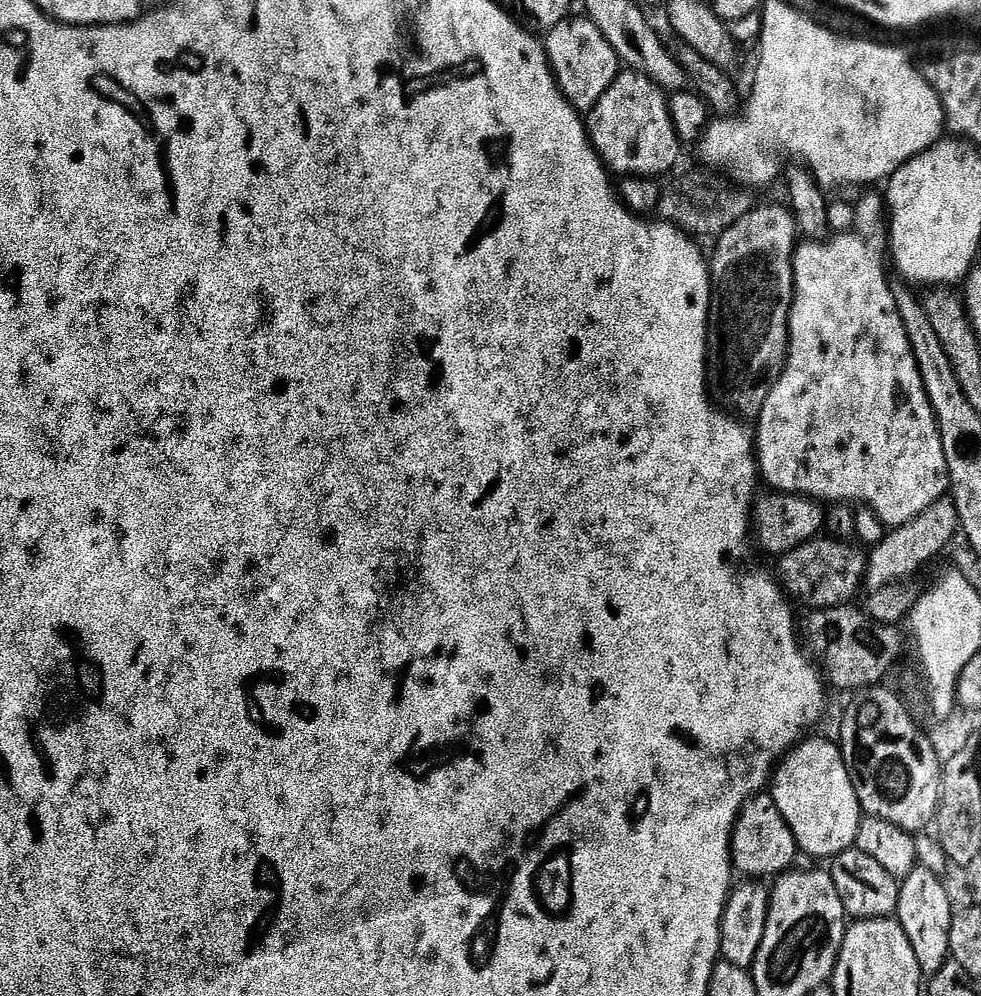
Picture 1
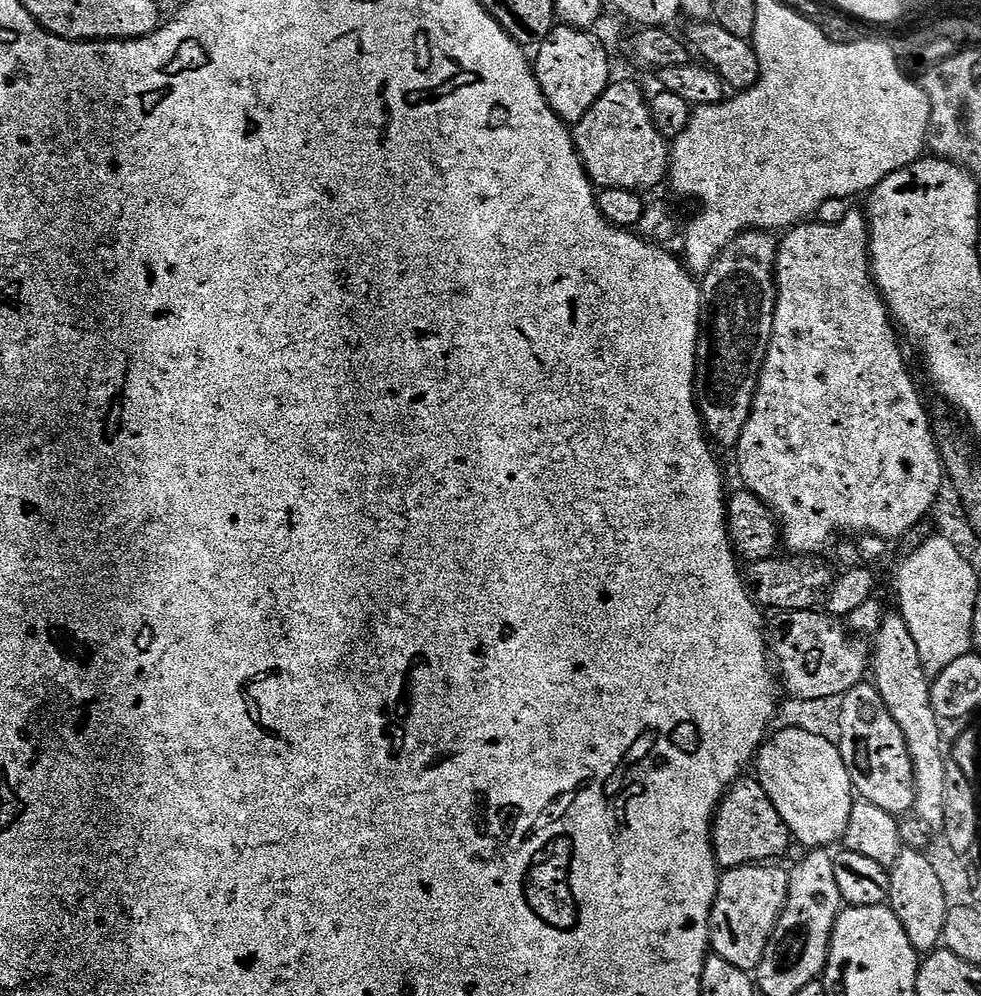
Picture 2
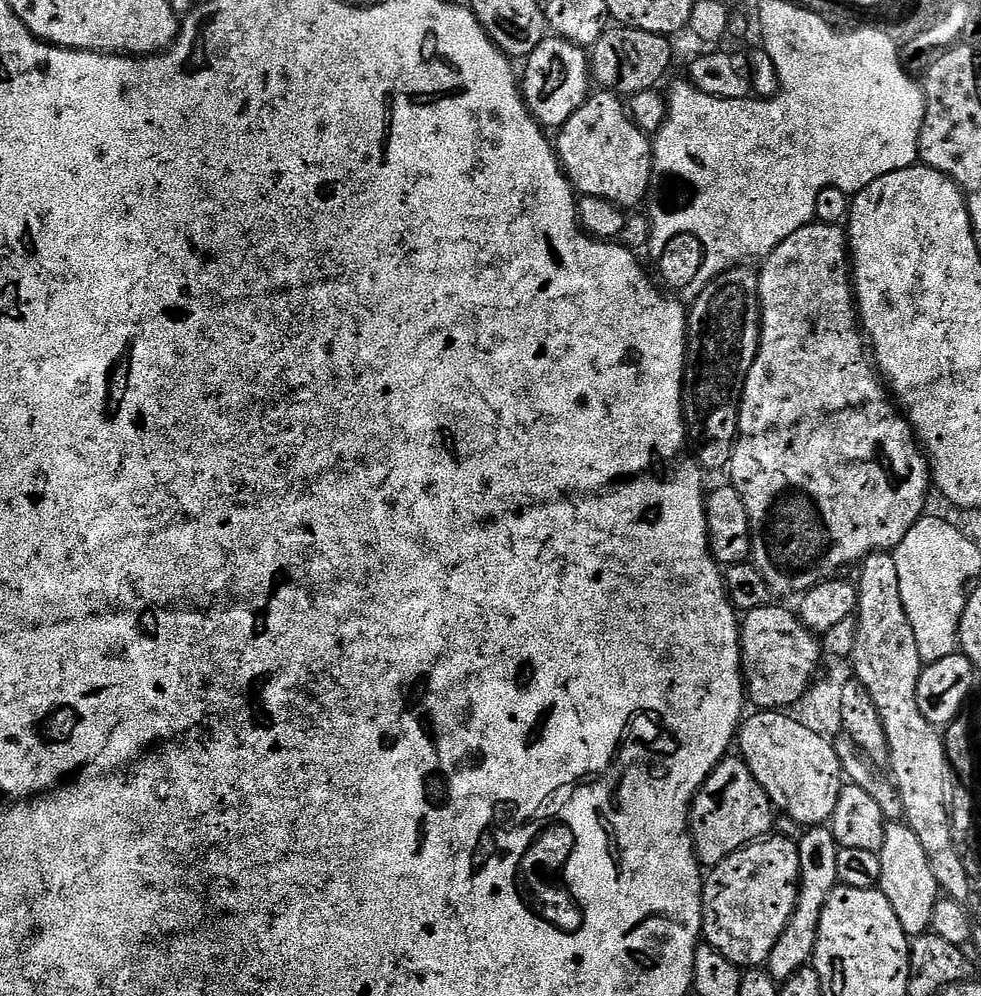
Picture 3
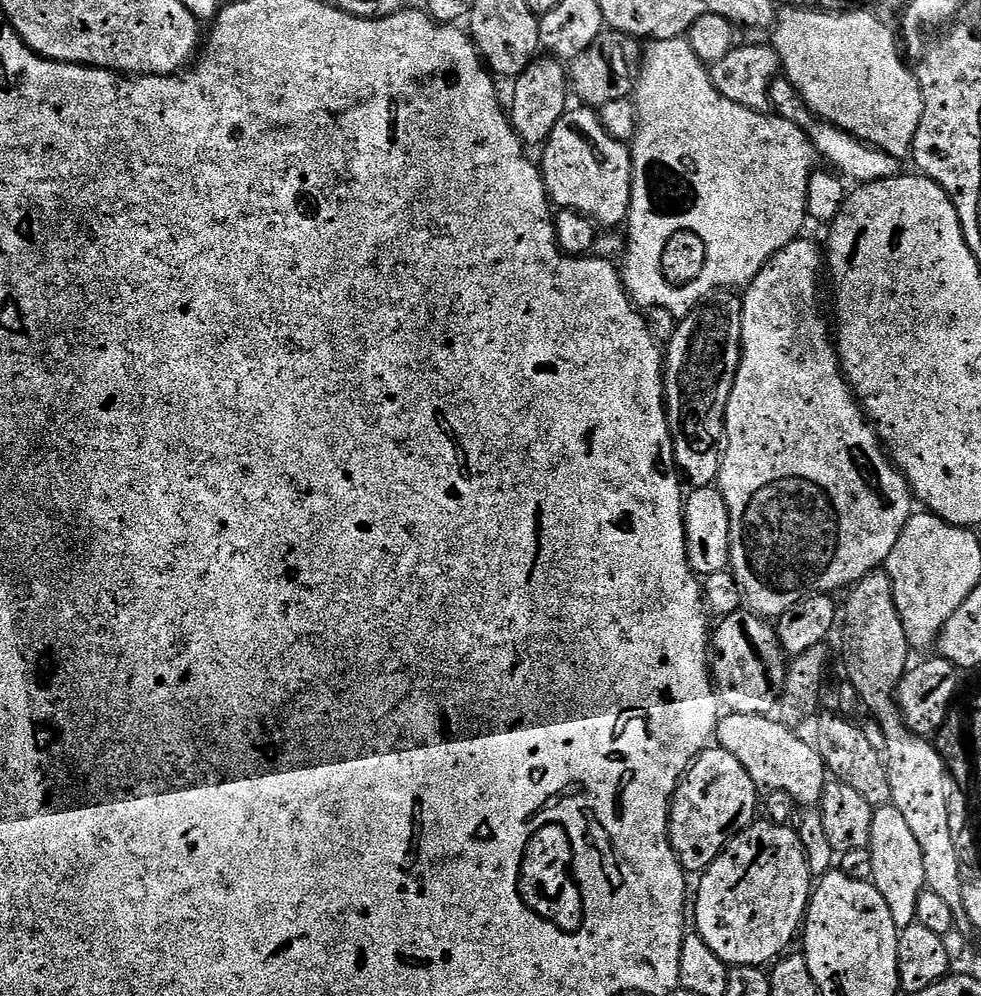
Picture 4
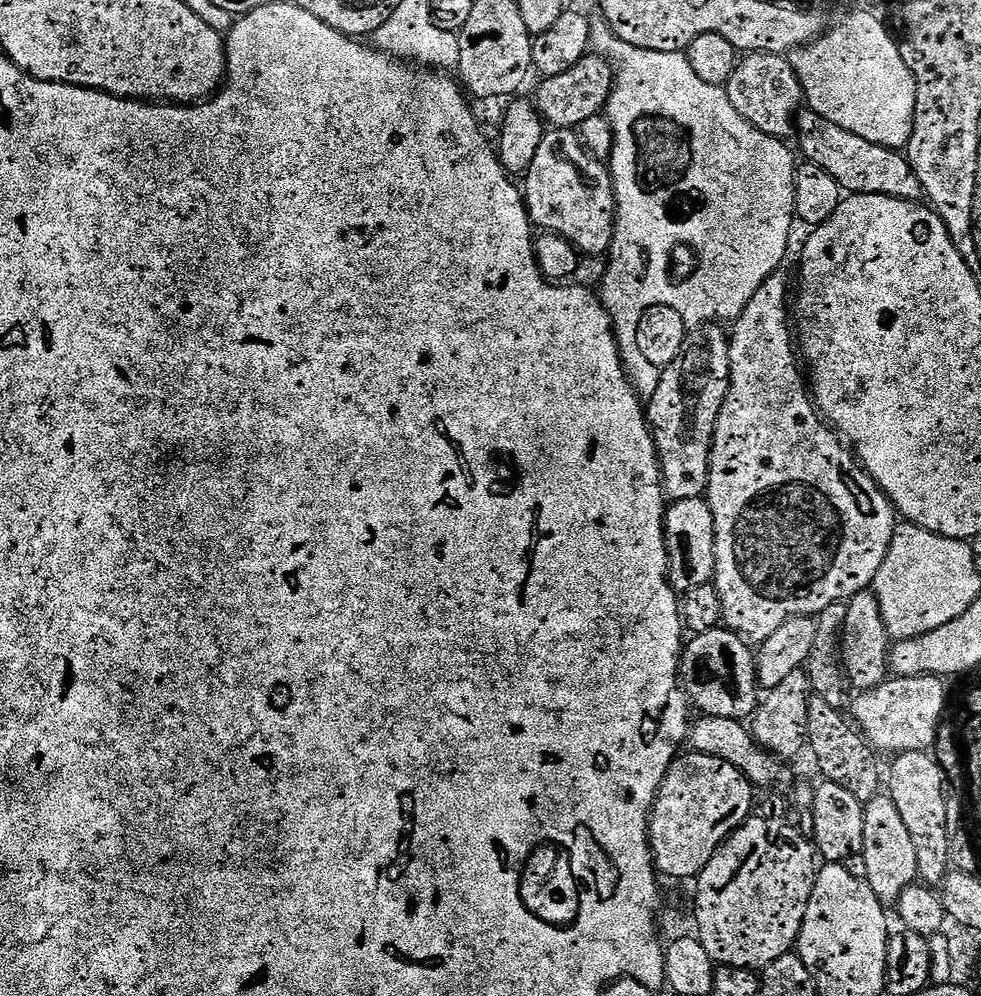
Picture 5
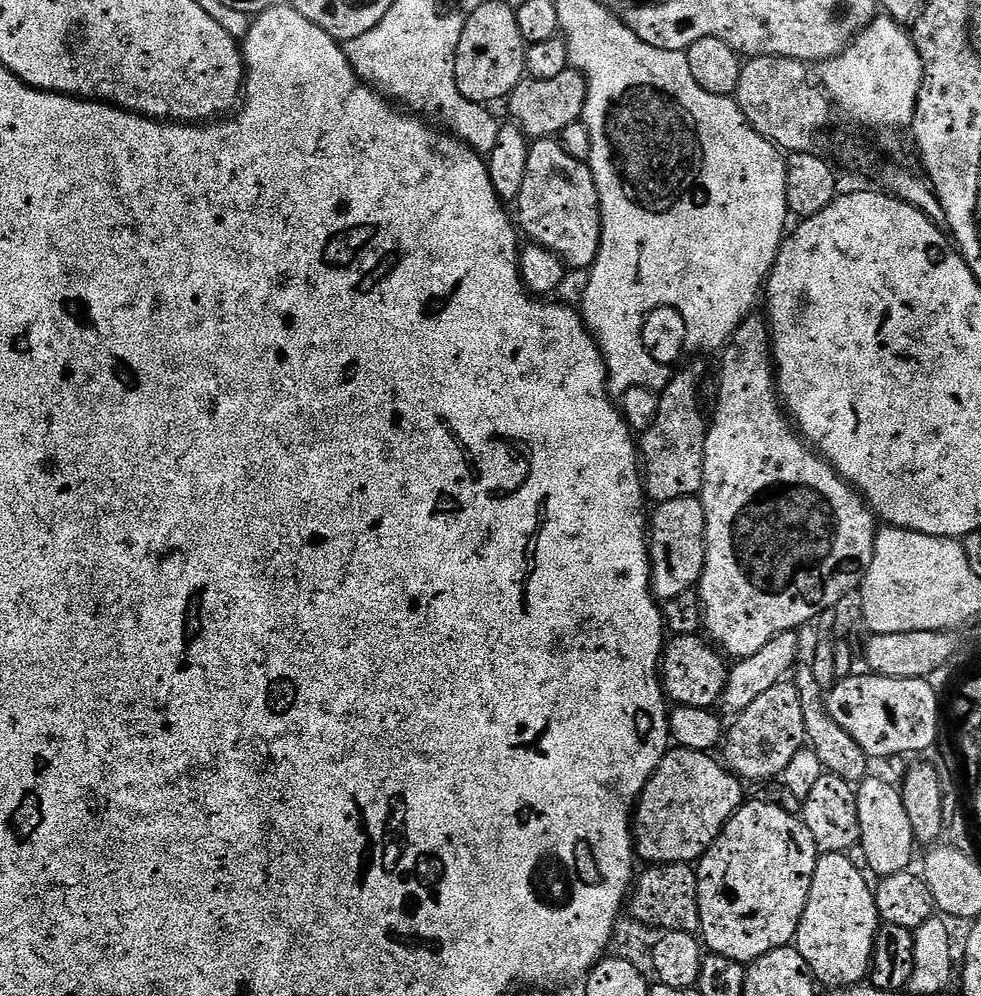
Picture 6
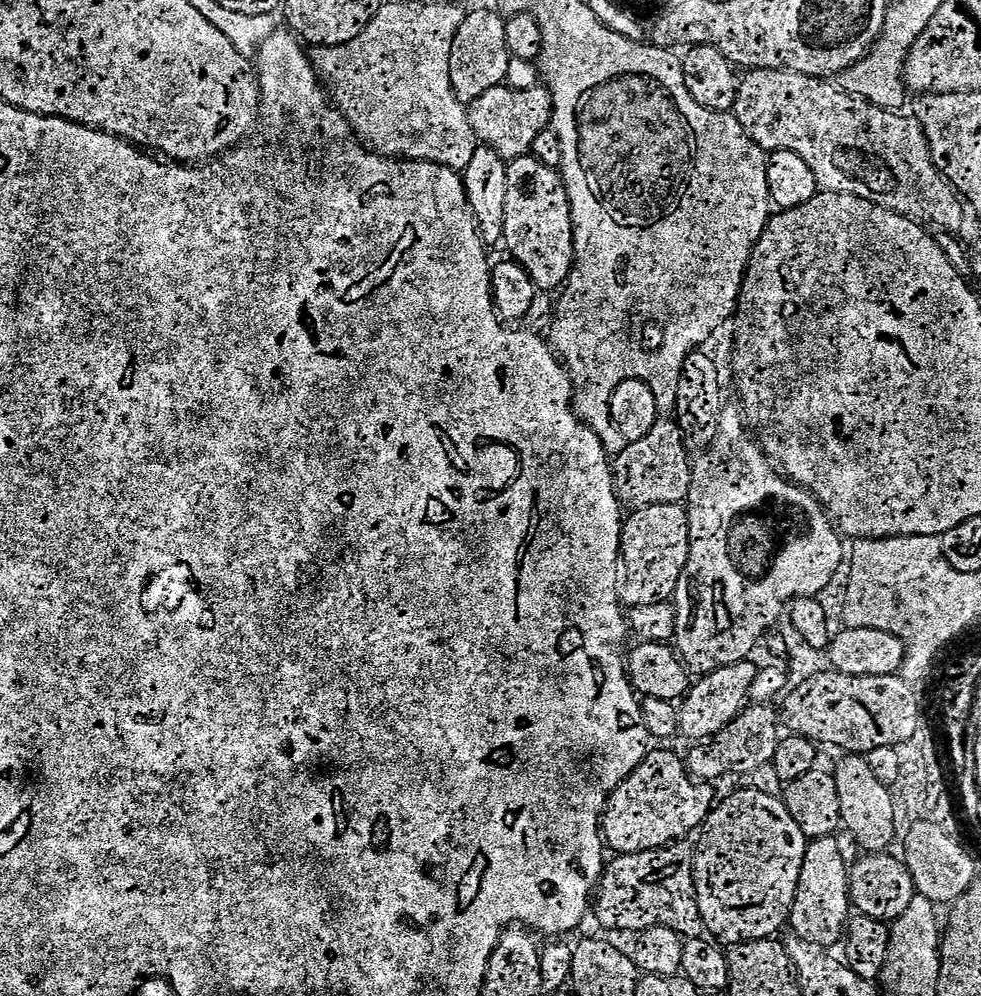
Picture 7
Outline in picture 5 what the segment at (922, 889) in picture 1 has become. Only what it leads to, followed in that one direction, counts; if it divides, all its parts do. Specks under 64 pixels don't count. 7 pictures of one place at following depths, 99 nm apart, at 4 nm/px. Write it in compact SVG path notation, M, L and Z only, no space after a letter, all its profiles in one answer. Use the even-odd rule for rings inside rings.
M879 794L865 803L864 821L864 876L880 901L888 906L895 905L902 890L917 883L920 874L914 838L910 838L910 830L906 830L906 822L902 822L902 814L898 814L898 806L894 806L891 795Z

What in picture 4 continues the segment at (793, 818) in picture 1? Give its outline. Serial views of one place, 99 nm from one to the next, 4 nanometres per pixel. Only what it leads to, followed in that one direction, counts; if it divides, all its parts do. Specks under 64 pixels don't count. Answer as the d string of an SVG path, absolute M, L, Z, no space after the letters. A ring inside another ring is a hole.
M728 712L721 715L720 725L717 726L714 737L715 743L719 747L725 748L730 754L734 754L734 758L738 758L738 762L742 762L742 766L746 766L746 774L750 774L757 789L769 788L772 792L785 792L790 799L797 800L800 804L808 804L804 806L819 805L824 796L824 786L829 783L830 773L825 767L817 745L812 742L807 744L794 729L787 728L786 725L779 724L778 721L772 719L776 718L771 715L755 716L741 712Z

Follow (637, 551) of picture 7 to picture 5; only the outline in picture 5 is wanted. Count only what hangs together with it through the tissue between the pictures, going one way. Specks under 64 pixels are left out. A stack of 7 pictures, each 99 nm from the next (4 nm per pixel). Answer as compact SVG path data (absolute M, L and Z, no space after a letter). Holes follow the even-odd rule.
M704 496L674 500L664 513L664 537L668 547L668 578L677 593L709 583L716 574L714 514Z

